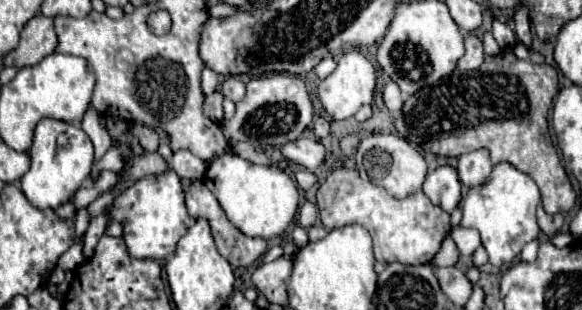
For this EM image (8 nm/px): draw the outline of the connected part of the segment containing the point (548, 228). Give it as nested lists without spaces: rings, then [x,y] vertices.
[[[538,207],[538,225],[544,235],[554,237],[562,229],[562,223],[564,223],[562,215],[548,215],[542,207]]]

